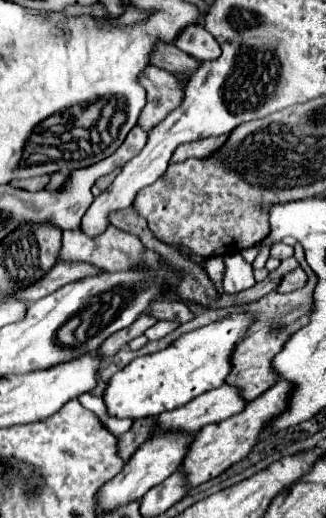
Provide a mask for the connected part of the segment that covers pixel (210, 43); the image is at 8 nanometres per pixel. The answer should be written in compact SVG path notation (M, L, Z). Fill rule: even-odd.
M187 26L173 44L197 60L215 60L221 54L217 40L203 26Z

